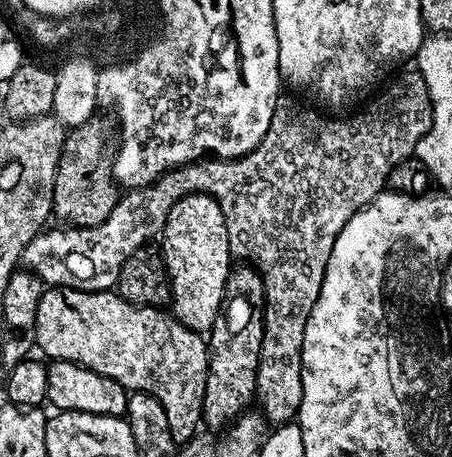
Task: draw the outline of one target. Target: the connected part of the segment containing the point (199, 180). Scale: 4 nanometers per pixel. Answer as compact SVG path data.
M405 70L396 76L397 83L388 84L389 92L381 96L378 94L368 104L369 111L362 115L330 117L308 106L296 107L293 103L282 102L271 117L267 133L263 133L263 141L259 141L253 151L240 155L238 159L206 157L193 163L185 163L182 167L172 167L148 187L126 190L118 198L115 209L111 209L111 217L107 217L107 221L99 225L61 229L65 231L42 230L25 247L21 263L42 284L50 287L74 286L92 288L94 291L110 290L116 284L123 261L127 261L127 257L131 257L135 249L146 246L152 240L149 238L153 234L156 236L164 232L167 217L178 201L188 195L211 196L219 209L223 209L223 221L227 221L230 256L256 267L265 286L265 336L257 370L256 398L259 403L261 399L260 406L270 424L280 425L296 420L297 410L303 401L303 329L307 329L307 317L319 297L335 237L339 237L343 225L351 221L356 211L362 211L375 196L386 190L391 169L404 163L416 152L419 141L433 124L433 106L427 93L427 81L423 81L417 70Z

